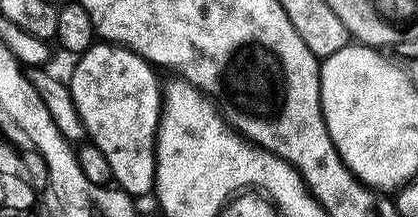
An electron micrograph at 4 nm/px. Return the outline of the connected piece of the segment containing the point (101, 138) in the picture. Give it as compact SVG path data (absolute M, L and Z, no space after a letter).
M100 41L77 58L70 84L74 105L88 130L90 143L100 150L101 157L108 162L116 178L115 186L133 197L144 195L147 191L149 194L156 185L156 128L160 126L162 114L162 83L160 87L155 73L153 64L135 51Z

